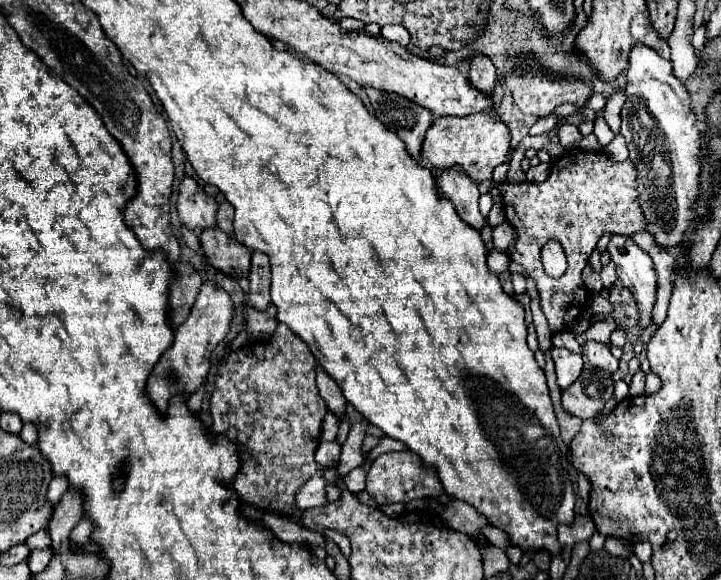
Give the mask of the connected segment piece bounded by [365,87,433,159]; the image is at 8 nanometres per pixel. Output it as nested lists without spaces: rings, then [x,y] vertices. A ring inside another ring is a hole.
[[[365,87],[365,91],[369,95],[371,107],[377,111],[377,119],[385,127],[397,131],[397,135],[405,143],[409,155],[419,159],[421,143],[425,139],[429,125],[433,123],[433,113],[395,93],[379,91],[373,87]]]

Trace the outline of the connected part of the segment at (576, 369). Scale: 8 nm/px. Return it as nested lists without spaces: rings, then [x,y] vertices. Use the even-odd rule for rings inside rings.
[[[565,347],[551,349],[551,353],[553,353],[553,361],[555,361],[555,371],[557,371],[557,385],[561,389],[567,389],[581,375],[583,359],[579,353],[573,353]]]

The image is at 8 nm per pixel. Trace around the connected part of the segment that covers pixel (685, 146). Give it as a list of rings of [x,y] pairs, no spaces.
[[[643,43],[631,47],[625,97],[627,101],[621,109],[621,135],[627,141],[629,159],[639,169],[639,185],[643,193],[641,203],[645,205],[645,215],[649,217],[647,231],[655,235],[655,241],[663,247],[681,245],[683,235],[687,233],[695,217],[693,209],[699,193],[699,157],[701,157],[701,137],[703,137],[691,107],[691,97],[685,85],[673,75],[671,61],[663,59],[655,49]]]

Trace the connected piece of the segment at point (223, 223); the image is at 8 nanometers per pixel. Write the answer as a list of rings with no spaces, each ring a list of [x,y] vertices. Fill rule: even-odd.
[[[223,201],[219,205],[219,211],[217,211],[217,227],[225,233],[233,233],[233,207],[231,203]]]

